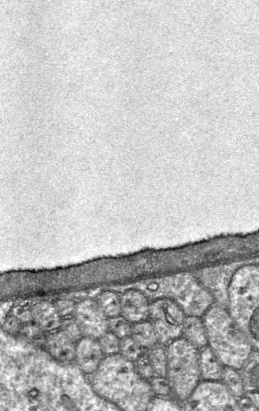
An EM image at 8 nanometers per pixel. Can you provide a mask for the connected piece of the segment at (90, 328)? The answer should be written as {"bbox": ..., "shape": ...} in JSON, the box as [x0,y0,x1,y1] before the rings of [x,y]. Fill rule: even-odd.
{"bbox":[73,299,109,339],"shape":[[[83,299],[77,302],[73,316],[80,326],[83,337],[100,339],[109,331],[109,318],[101,309],[97,299]]]}

